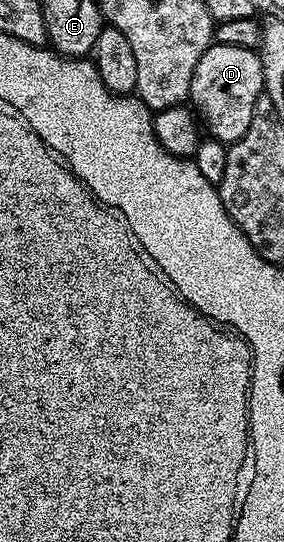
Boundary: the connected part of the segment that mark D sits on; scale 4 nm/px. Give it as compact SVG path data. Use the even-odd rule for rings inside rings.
M212 43L205 54L201 54L201 62L197 62L189 100L195 103L193 108L202 127L211 131L208 132L210 139L230 146L249 130L253 106L264 92L263 61L256 49Z

